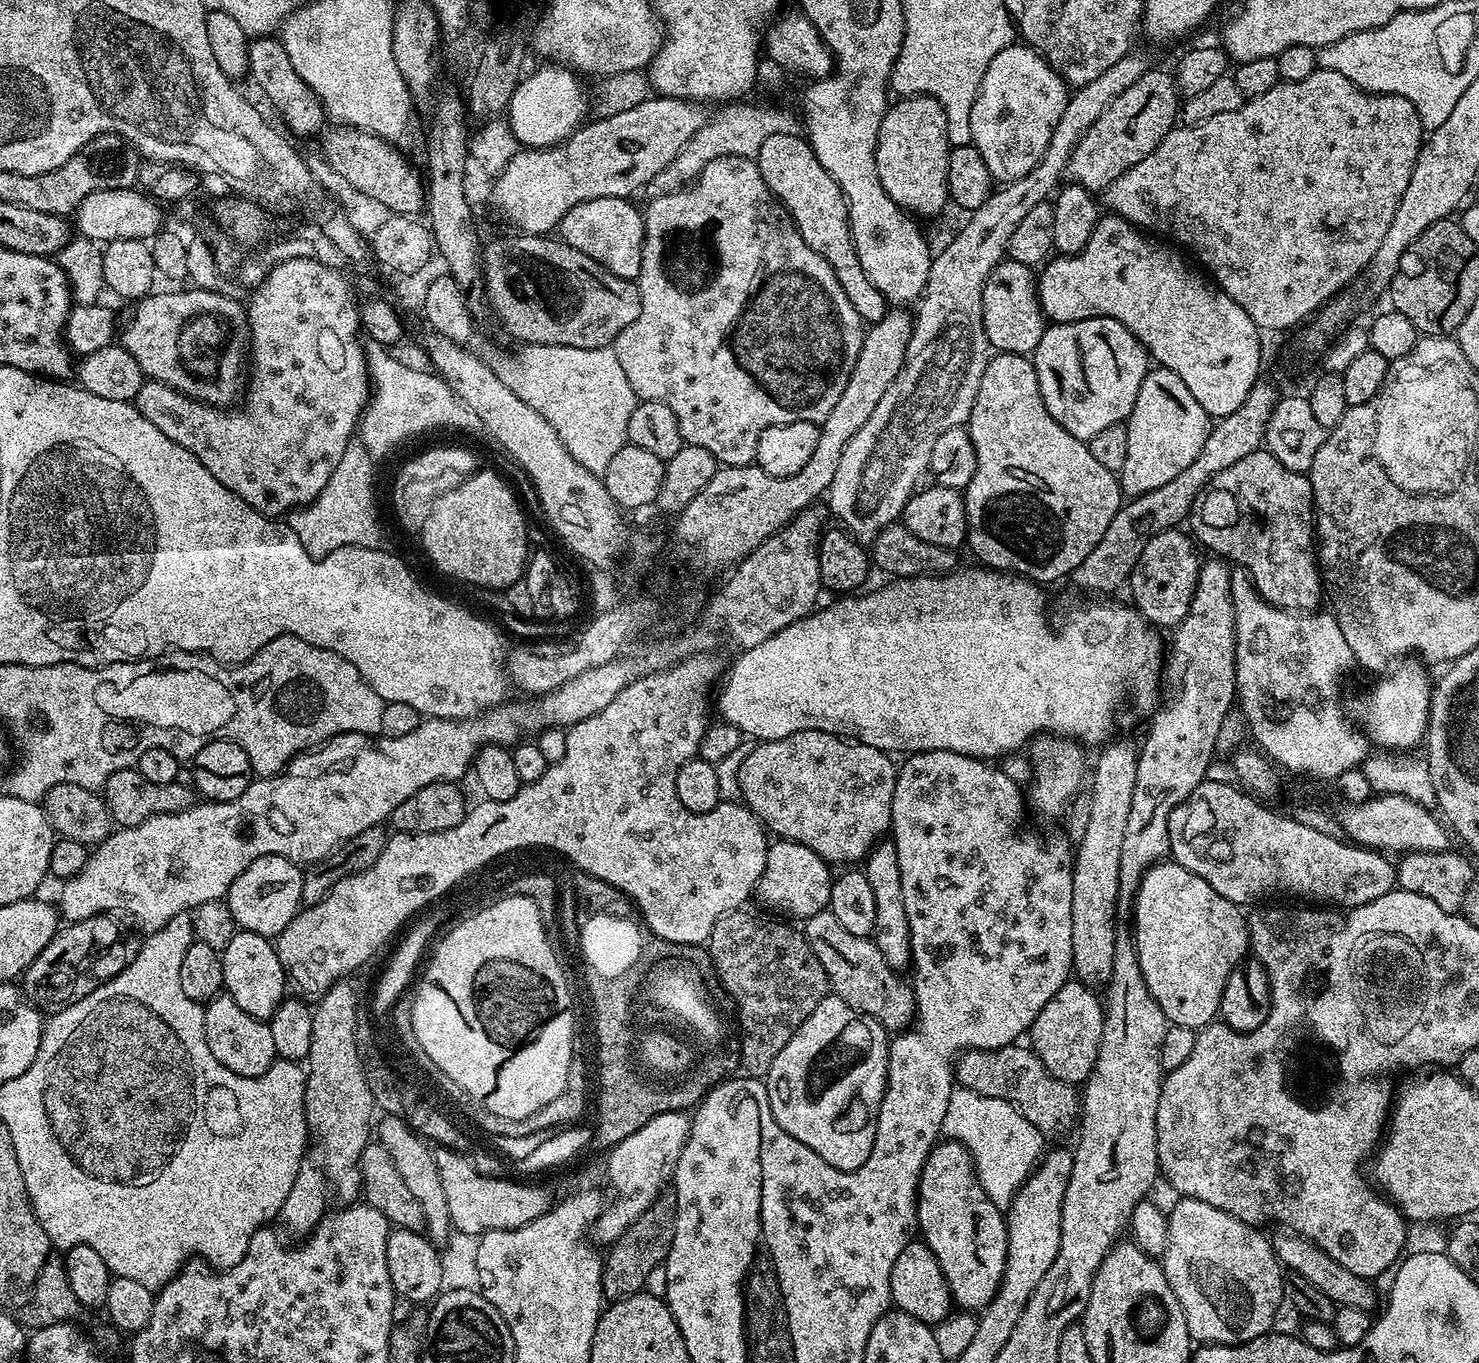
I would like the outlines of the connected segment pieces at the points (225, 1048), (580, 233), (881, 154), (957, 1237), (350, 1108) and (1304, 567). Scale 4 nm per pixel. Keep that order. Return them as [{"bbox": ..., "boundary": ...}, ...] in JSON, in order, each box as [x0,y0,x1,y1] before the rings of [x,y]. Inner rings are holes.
[{"bbox":[204,994,277,1078],"boundary":[[[227,994],[215,996],[204,1008],[204,1029],[206,1030],[206,1046],[210,1046],[210,1054],[226,1066],[226,1070],[234,1070],[234,1074],[246,1078],[258,1078],[270,1070],[277,1060],[274,1050],[274,1038],[270,1034],[265,1021],[254,1018],[234,1002]]]},{"bbox":[559,196,644,280],"boundary":[[[623,196],[578,202],[574,210],[570,210],[560,219],[559,235],[564,243],[574,246],[574,250],[582,250],[582,254],[594,258],[594,262],[606,266],[610,274],[636,280],[642,266],[644,218],[641,209],[636,209],[632,203],[631,199]]]},{"bbox":[876,96,950,217],"boundary":[[[905,96],[897,99],[882,118],[882,126],[878,130],[876,165],[878,179],[882,181],[882,190],[886,190],[890,199],[909,214],[915,214],[917,217],[938,215],[950,204],[946,178],[949,151],[946,110],[942,110],[940,103],[932,96]]]},{"bbox":[916,1139,1008,1309],"boundary":[[[945,1139],[933,1145],[916,1192],[916,1223],[923,1244],[942,1266],[955,1307],[984,1309],[1006,1270],[1008,1225],[1005,1213],[982,1190],[969,1152],[960,1143]]]},{"bbox":[304,978,374,1206],"boundary":[[[348,978],[339,980],[315,1001],[306,1061],[308,1081],[304,1091],[304,1117],[314,1148],[316,1144],[320,1151],[320,1166],[331,1195],[335,1199],[337,1196],[344,1206],[361,1199],[360,1155],[374,1132],[374,1103],[364,1073],[362,1044],[356,1041],[356,1027],[360,1024],[356,1007],[360,1004],[360,996],[352,982]]]},{"bbox":[1190,450,1322,610],"boundary":[[[1261,450],[1246,454],[1246,458],[1234,462],[1234,466],[1226,466],[1226,470],[1214,474],[1214,478],[1210,478],[1194,502],[1191,524],[1190,532],[1195,543],[1200,546],[1205,544],[1212,551],[1209,553],[1247,572],[1258,594],[1275,608],[1312,610],[1322,600],[1312,484],[1305,473],[1282,466],[1282,462],[1278,462],[1278,458],[1274,458],[1271,452]]]}]

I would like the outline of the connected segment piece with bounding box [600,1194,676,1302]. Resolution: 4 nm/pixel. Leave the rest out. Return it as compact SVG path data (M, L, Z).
M661 1194L641 1216L631 1224L607 1249L603 1257L604 1269L602 1270L603 1299L625 1300L633 1296L635 1292L645 1291L650 1270L661 1267L668 1258L668 1251L674 1242L674 1222L676 1221L676 1197L672 1194Z

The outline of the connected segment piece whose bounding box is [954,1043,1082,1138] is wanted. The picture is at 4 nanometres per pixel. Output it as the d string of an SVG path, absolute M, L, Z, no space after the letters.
M1019 1043L1001 1048L969 1048L956 1057L954 1080L966 1090L986 1094L990 1098L1002 1098L1010 1102L1041 1132L1044 1137L1060 1136L1073 1131L1082 1107L1082 1096L1073 1085L1062 1082L1042 1066L1031 1047L1020 1048Z

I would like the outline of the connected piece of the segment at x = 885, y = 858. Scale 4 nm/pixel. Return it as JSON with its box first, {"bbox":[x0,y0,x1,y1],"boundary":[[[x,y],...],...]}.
{"bbox":[862,839,912,970],"boundary":[[[881,839],[868,853],[862,864],[866,882],[870,882],[870,890],[874,890],[874,930],[871,939],[876,941],[878,950],[882,950],[882,958],[886,958],[889,966],[895,970],[907,969],[912,962],[910,946],[910,922],[906,918],[906,906],[902,902],[902,874],[898,871],[898,850],[891,839]]]}

